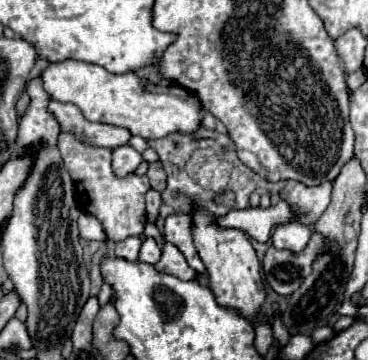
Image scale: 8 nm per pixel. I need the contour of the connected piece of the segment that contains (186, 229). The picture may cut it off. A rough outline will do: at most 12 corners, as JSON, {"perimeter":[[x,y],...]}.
{"perimeter":[[170,214],[164,240],[184,254],[194,270],[206,268],[192,242],[192,214]]}

